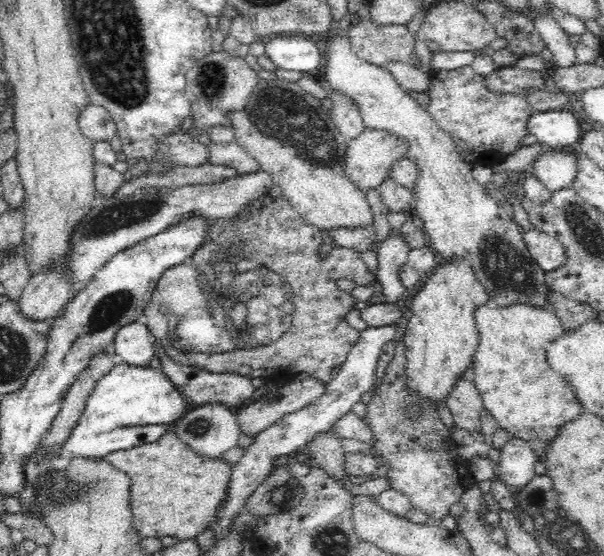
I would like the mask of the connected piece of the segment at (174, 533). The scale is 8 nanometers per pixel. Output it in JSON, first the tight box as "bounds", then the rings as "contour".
{"bounds":[107,431,235,540],"contour":[[[174,431],[165,433],[155,443],[109,453],[107,459],[131,477],[129,493],[133,527],[137,527],[136,530],[145,538],[169,536],[187,540],[203,534],[217,521],[219,509],[227,501],[235,469],[222,456],[197,454]]]}

